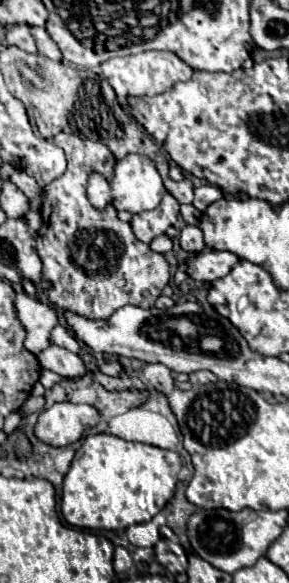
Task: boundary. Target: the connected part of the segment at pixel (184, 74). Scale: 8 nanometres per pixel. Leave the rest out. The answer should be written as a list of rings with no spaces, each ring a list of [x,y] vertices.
[[[143,51],[137,55],[127,55],[127,57],[113,57],[105,63],[101,63],[101,71],[109,85],[115,89],[117,97],[127,97],[127,95],[159,95],[167,89],[173,87],[177,81],[187,81],[193,75],[193,69],[181,61],[177,55],[171,51]]]

